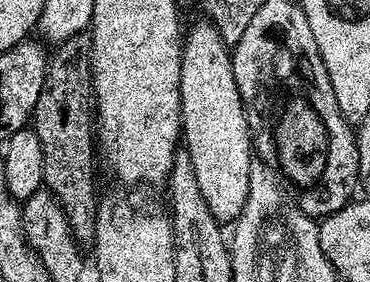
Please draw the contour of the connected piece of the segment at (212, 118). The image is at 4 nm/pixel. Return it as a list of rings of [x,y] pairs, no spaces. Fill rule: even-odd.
[[[199,19],[199,24],[194,24],[184,36],[182,45],[182,69],[180,70],[180,98],[182,99],[182,130],[184,133],[184,146],[186,151],[192,158],[192,166],[196,169],[196,182],[200,185],[200,194],[204,194],[204,202],[208,202],[208,210],[212,210],[212,214],[220,222],[233,222],[238,219],[238,215],[244,210],[244,206],[248,202],[248,178],[250,177],[250,165],[252,157],[250,157],[250,123],[251,117],[248,115],[246,105],[242,103],[242,94],[236,86],[236,78],[232,70],[232,52],[226,43],[220,38],[218,28],[215,24],[211,24],[209,20]]]

